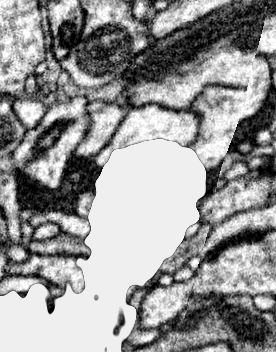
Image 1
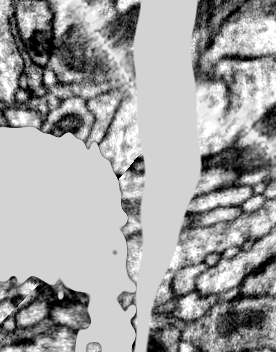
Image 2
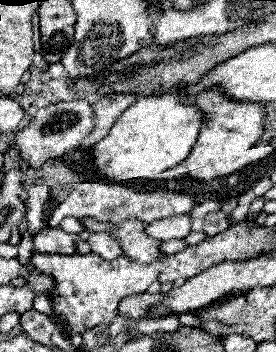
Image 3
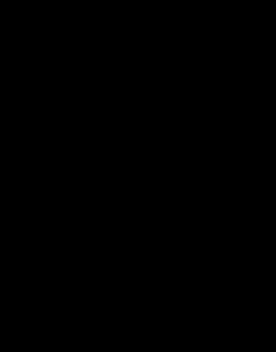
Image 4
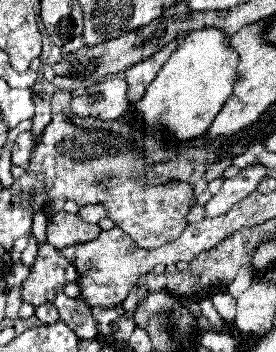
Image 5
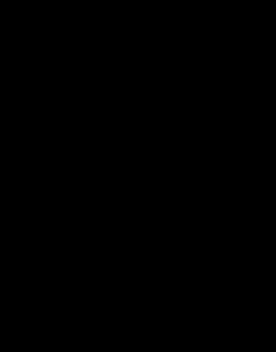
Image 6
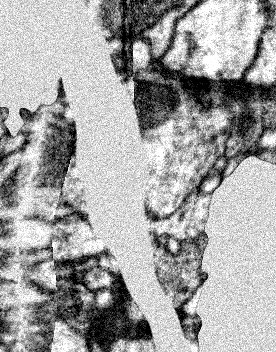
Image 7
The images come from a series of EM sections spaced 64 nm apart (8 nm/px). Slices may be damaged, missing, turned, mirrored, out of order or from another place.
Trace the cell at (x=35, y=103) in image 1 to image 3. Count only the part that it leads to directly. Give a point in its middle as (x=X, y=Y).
(x=7, y=113)

